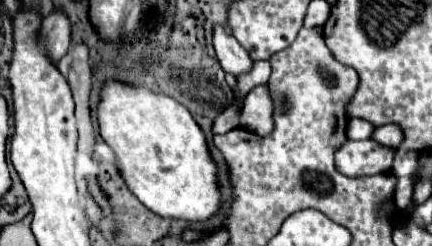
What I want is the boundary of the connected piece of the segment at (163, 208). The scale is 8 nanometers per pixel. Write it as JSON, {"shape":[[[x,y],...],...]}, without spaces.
{"shape":[[[108,81],[98,105],[100,135],[114,149],[130,191],[156,215],[186,223],[212,219],[222,201],[218,165],[190,111],[164,93]]]}

